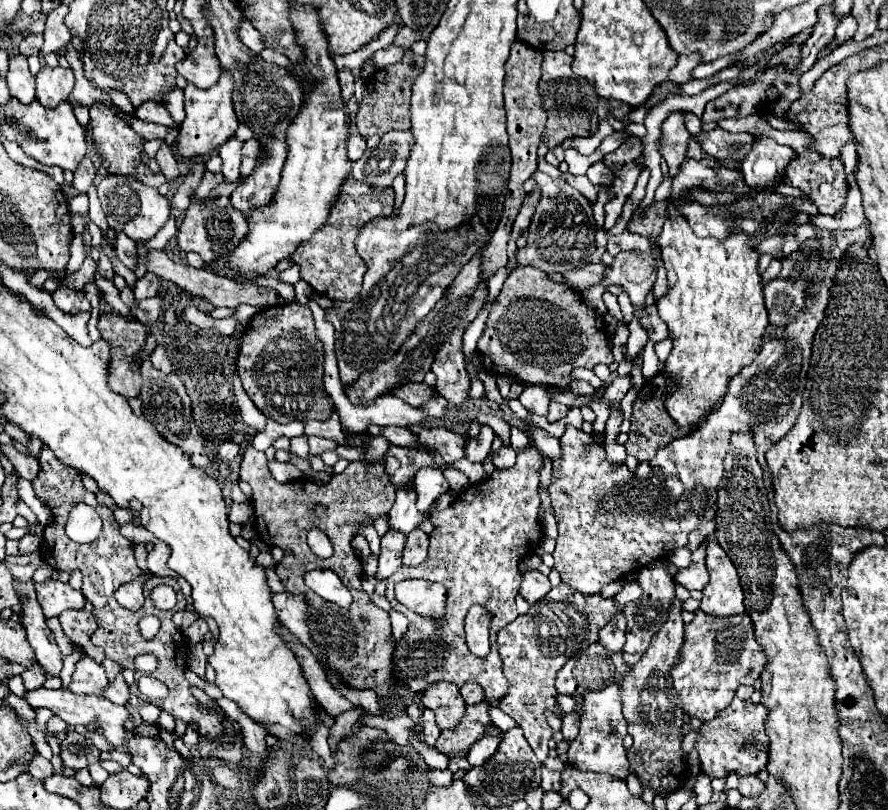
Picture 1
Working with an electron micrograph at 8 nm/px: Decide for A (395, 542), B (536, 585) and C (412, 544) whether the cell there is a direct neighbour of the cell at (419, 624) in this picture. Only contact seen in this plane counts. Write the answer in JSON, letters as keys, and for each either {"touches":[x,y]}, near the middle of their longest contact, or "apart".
{"A":{"touches":[395,571]},"B":{"touches":[520,584]},"C":{"touches":[425,557]}}

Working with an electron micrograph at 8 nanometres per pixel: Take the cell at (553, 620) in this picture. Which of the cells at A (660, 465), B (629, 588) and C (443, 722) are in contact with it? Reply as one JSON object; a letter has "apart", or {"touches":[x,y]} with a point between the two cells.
{"A":{"touches":[577,590]},"B":{"touches":[615,605]},"C":"apart"}

